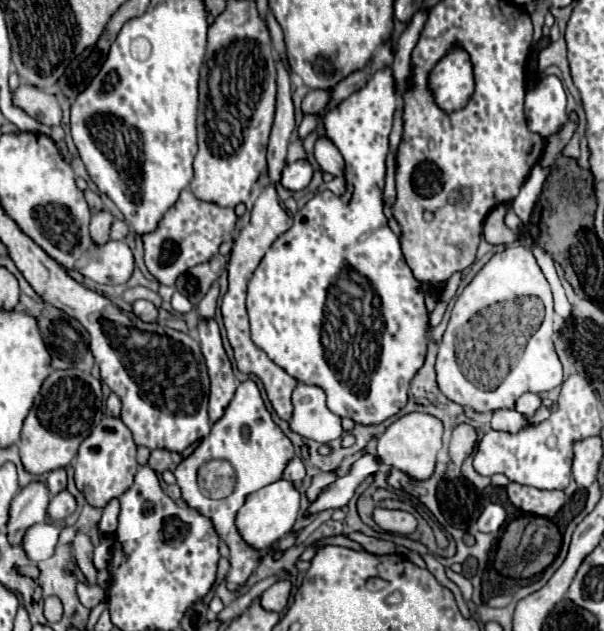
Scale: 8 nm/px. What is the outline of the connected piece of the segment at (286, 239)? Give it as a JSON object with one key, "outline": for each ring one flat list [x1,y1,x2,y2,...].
{"outline":[[383,69,383,71,377,71,375,75,371,75,367,85,363,89,355,91,351,97,347,97,339,105,339,109,335,107,335,109,327,111,327,115,323,115,323,123,327,129,325,137,329,137,337,145,337,149,341,151,341,155,345,159,345,167,349,167,349,169,345,169,345,179,347,179,347,193,345,195,349,195,349,197,345,197,347,203,343,203,343,195,337,197,331,191,317,193,301,211,297,211,297,215,293,217,291,229,285,231,271,245,271,249,267,251,263,261,259,263,257,271,253,273,253,277,249,281,249,289,247,289,247,311,249,311,249,321,251,321,251,339,255,341,255,345,261,347,273,363,277,363,281,369,285,369,297,381,321,387,327,395,327,405,333,413,339,413,339,417,351,417,355,423,361,423,361,425,379,425,385,419,389,419,393,413,399,413,407,405,407,393,409,393,411,379,415,377,415,373,425,363,427,343,431,337,429,313,425,307,425,297,427,297,427,291,431,287,427,283,419,283,415,279,413,271,407,267,407,263,403,259,399,237,391,231,391,227,387,225,387,217,383,215,383,187,385,187,385,171,387,171,385,157,389,151,389,133,391,133,395,109,397,109,395,83,393,83,391,71]]}

